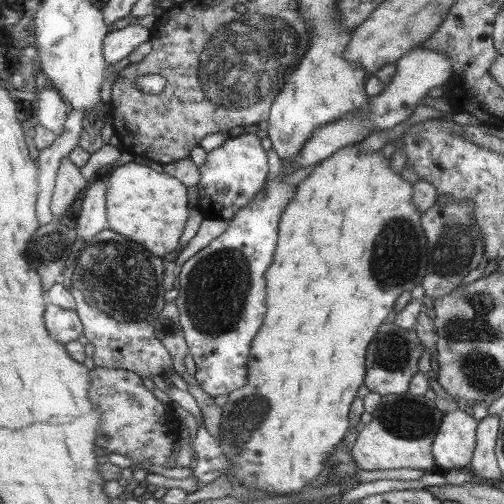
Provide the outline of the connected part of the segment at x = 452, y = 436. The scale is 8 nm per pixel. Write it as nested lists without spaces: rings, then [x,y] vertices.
[[[448,409],[444,413],[432,442],[432,456],[439,470],[468,468],[473,446],[476,446],[475,426],[477,422],[461,410]]]

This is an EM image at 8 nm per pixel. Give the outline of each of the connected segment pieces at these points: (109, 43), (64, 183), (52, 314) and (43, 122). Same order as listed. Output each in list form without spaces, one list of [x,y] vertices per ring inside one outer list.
[[[125,22],[113,27],[104,36],[103,55],[105,64],[115,64],[125,58],[135,46],[149,40],[151,33],[136,22]]]
[[[67,156],[61,158],[55,172],[54,188],[50,199],[50,212],[55,222],[67,222],[69,205],[80,190],[85,190],[89,182],[85,181],[79,167]]]
[[[51,303],[45,308],[45,329],[51,339],[63,345],[76,340],[82,333],[82,325],[74,310],[63,310]]]
[[[52,85],[39,88],[37,92],[38,102],[35,121],[43,128],[51,130],[55,136],[63,132],[64,122],[71,108],[65,104],[65,100],[57,94],[57,90]]]

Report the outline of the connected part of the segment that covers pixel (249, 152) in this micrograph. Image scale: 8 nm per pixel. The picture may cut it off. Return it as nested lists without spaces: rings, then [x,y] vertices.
[[[243,133],[228,138],[222,145],[209,151],[198,170],[197,211],[203,219],[229,222],[263,189],[267,176],[267,156],[259,146],[259,138],[255,133]]]

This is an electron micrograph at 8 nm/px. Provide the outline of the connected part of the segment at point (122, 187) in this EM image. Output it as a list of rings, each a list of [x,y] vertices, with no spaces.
[[[131,161],[109,172],[105,190],[107,229],[143,245],[154,256],[170,253],[177,246],[187,220],[186,186],[153,165]]]

